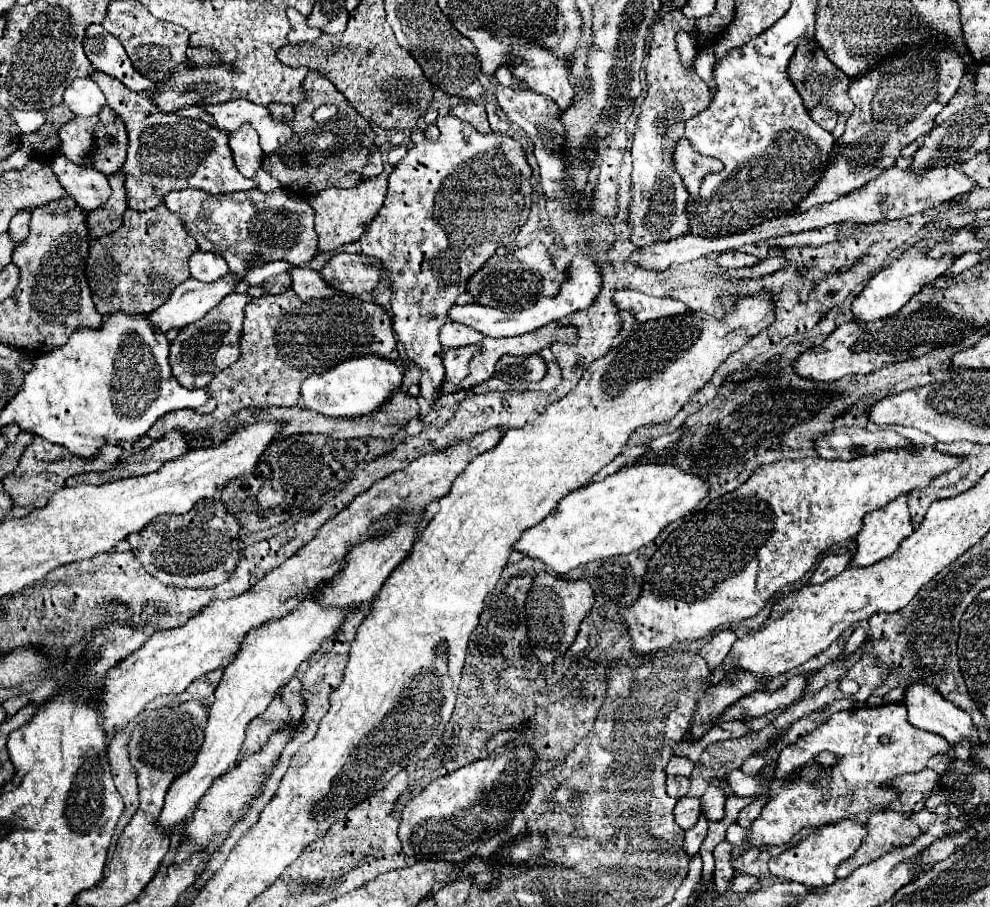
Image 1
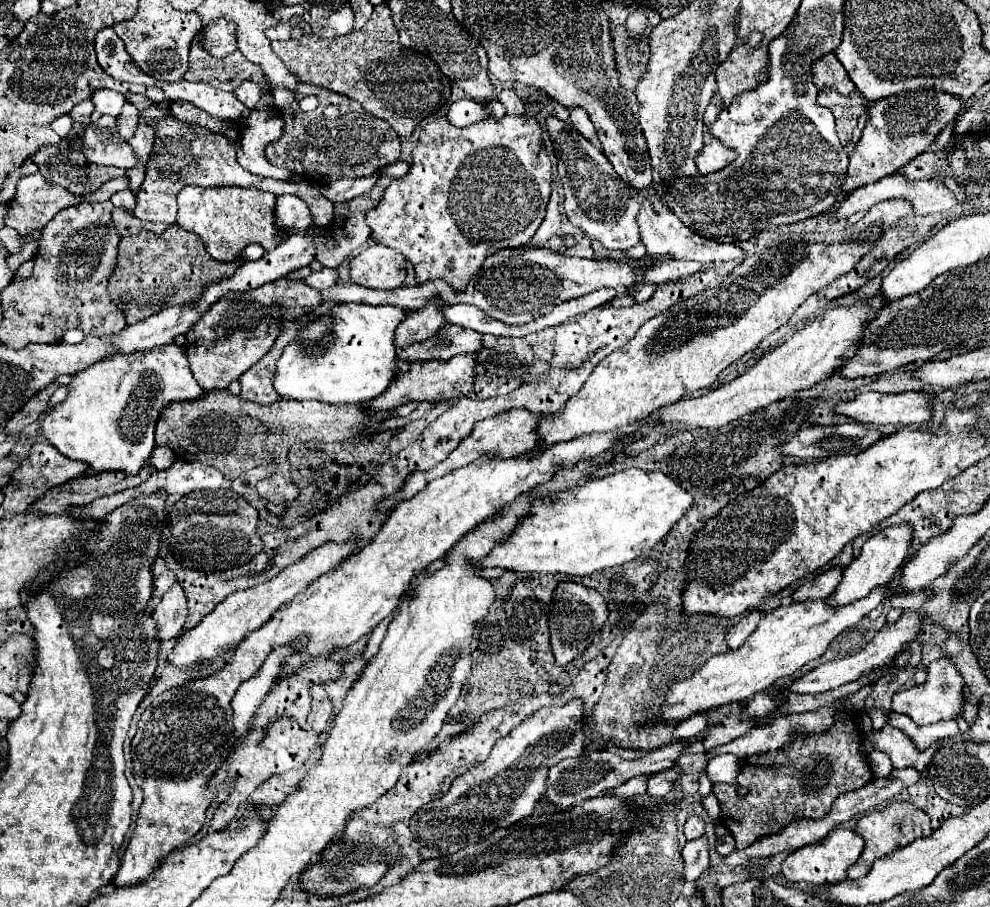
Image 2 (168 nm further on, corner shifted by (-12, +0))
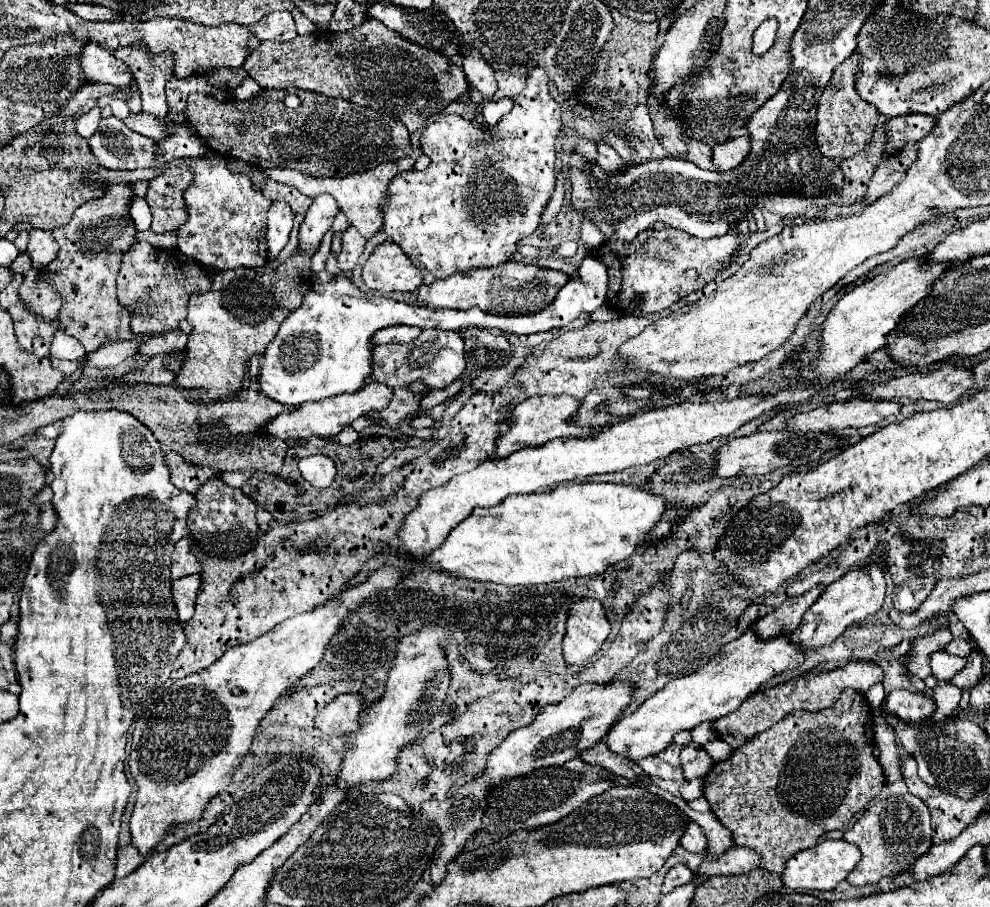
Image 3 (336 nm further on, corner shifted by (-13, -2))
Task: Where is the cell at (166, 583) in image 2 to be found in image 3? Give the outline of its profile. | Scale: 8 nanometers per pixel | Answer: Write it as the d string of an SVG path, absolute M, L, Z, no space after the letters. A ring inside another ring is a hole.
M190 536L176 542L174 554L172 554L172 580L202 572L202 562L192 552L192 544L194 544L194 540Z

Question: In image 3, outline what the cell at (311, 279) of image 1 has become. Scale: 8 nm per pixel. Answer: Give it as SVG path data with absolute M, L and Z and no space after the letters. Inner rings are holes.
M504 262L494 268L478 268L472 272L458 272L452 274L450 278L436 280L430 286L422 286L416 290L420 300L428 302L432 308L454 308L454 310L470 310L478 306L482 312L490 314L500 314L500 316L514 316L514 314L526 314L526 312L536 312L550 304L554 296L558 294L558 288L566 284L570 276L558 270L546 270L546 268L536 268L530 264L522 262Z

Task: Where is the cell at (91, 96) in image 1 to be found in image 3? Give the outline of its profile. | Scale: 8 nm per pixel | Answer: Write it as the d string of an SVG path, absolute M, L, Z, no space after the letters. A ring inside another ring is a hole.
M112 100L110 108L112 108L112 114L114 114L116 118L120 118L120 120L126 120L126 118L130 116L130 108L128 108L126 100Z

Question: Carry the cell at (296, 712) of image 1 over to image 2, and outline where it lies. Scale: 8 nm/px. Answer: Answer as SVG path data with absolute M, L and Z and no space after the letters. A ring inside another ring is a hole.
M319 684L311 686L311 698L313 698L313 702L311 702L311 712L307 716L307 722L317 734L321 734L321 732L325 732L329 728L327 724L329 724L329 720L333 716L333 710L331 710L333 706L331 706L327 694L323 692L323 688Z

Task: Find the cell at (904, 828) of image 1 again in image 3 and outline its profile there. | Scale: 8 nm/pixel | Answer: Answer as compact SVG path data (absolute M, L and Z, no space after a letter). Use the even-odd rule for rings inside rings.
M890 796L874 802L860 820L844 832L844 840L856 844L862 852L862 860L846 878L852 886L878 884L882 878L892 878L898 872L906 872L914 866L914 862L926 854L932 846L932 828L930 828L930 812L926 804L912 796Z

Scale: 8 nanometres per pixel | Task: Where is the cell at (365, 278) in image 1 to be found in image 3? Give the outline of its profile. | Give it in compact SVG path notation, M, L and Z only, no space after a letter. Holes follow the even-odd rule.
M382 242L366 260L362 278L380 292L414 292L424 284L422 272L394 242Z

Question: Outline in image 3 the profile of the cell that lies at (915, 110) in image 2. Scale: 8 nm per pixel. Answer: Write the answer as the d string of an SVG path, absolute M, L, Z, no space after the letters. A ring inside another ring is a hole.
M898 116L888 120L886 152L902 150L908 142L918 142L930 132L930 122L934 122L934 116Z

